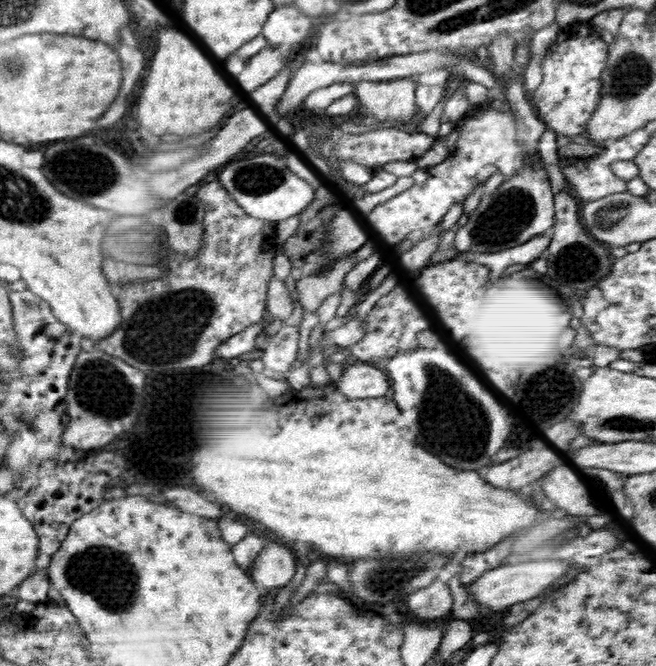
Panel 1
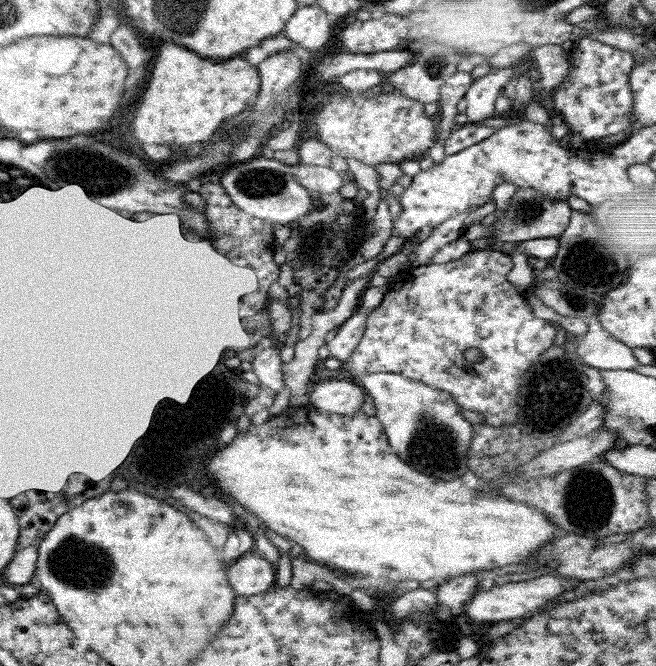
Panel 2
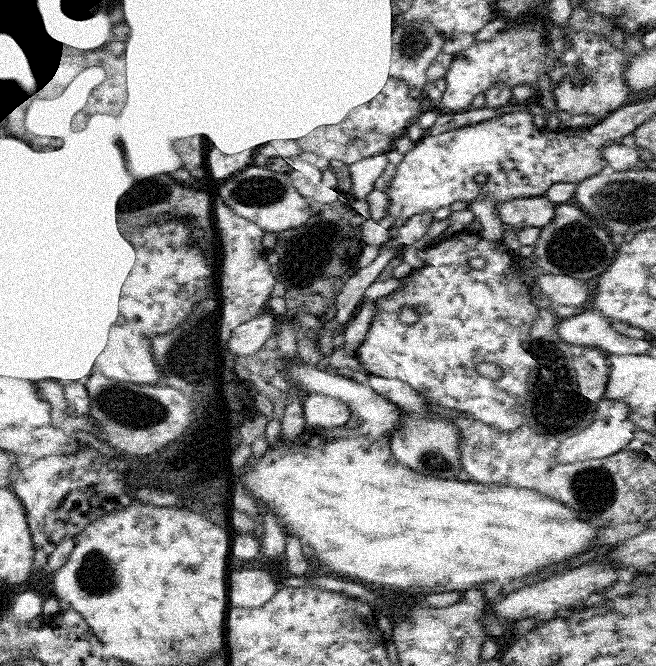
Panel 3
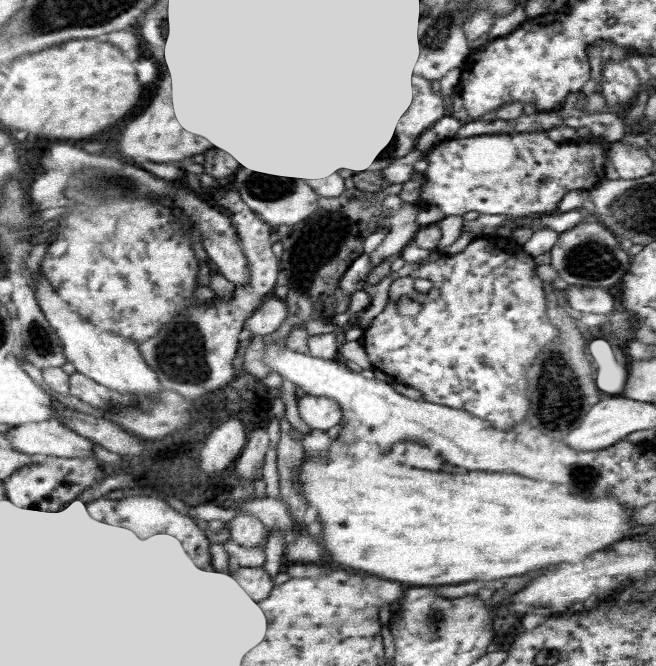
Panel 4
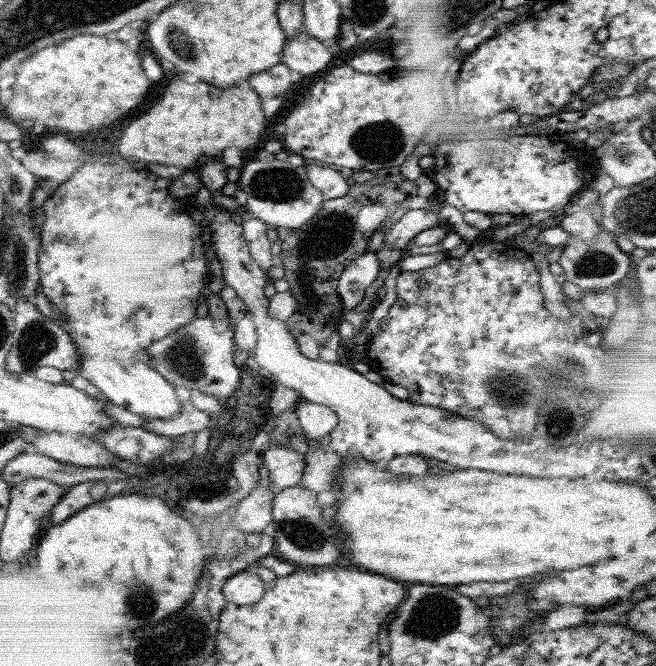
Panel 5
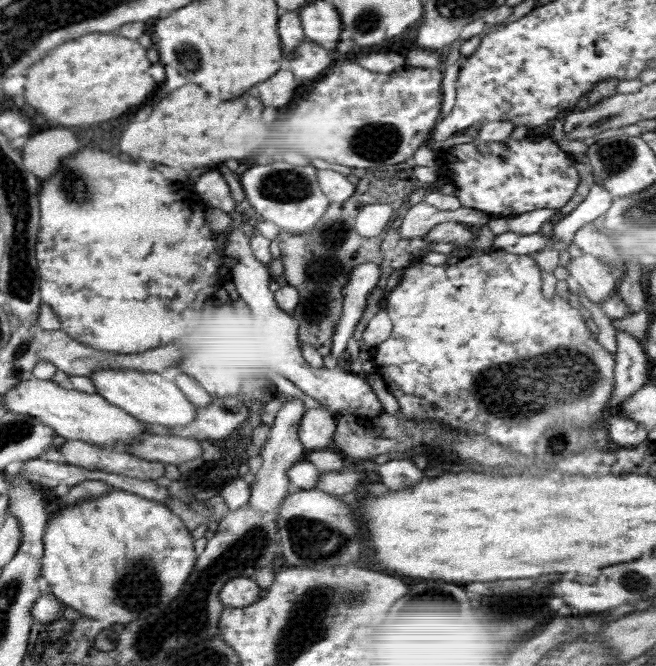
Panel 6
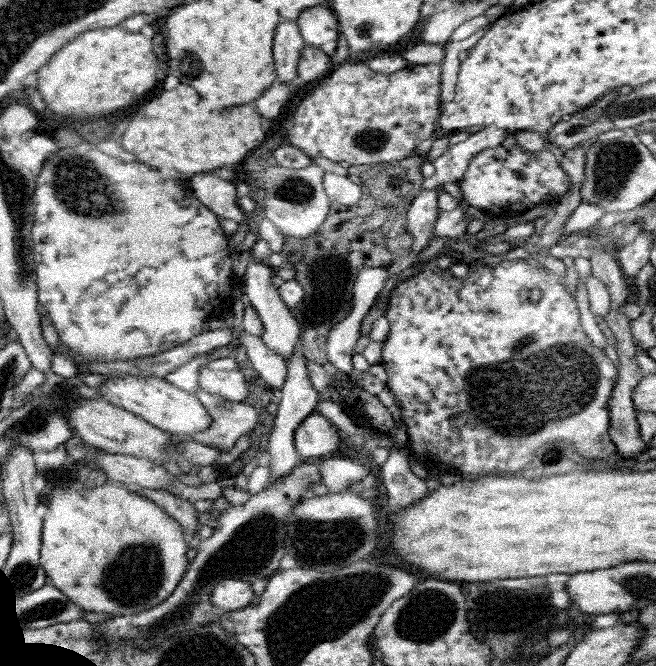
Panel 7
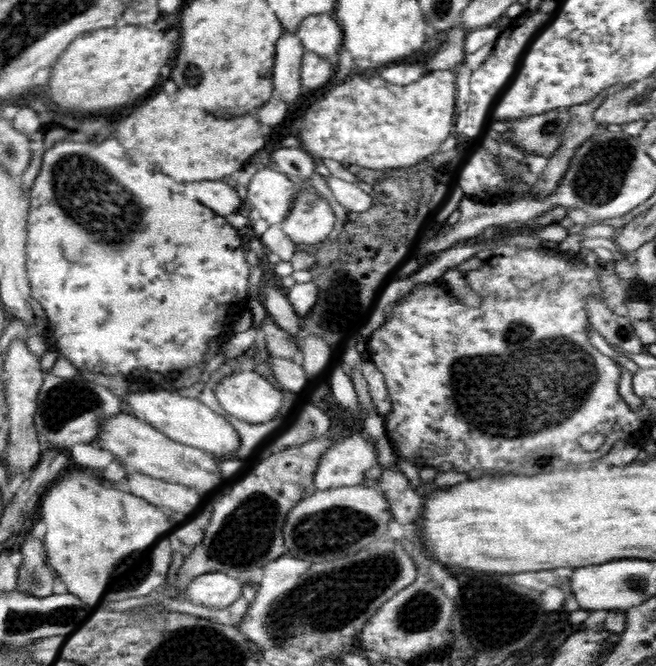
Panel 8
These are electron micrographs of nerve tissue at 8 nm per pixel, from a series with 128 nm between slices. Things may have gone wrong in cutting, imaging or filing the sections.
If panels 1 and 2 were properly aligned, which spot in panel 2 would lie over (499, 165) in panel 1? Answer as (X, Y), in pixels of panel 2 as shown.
(517, 161)

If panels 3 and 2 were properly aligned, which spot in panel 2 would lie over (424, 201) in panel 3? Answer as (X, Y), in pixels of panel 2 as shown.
(446, 211)

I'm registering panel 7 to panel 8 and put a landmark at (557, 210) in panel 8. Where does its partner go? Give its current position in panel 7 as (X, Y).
(567, 218)

